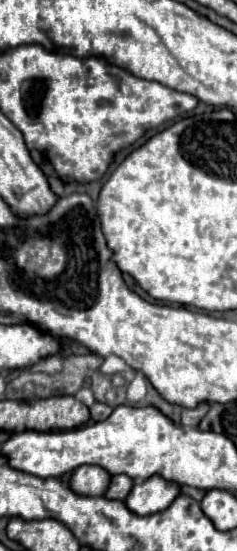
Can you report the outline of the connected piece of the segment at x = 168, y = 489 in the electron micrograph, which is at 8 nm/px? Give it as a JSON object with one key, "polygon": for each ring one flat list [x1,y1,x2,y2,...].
{"polygon":[[154,475,142,483,134,483,130,495,126,497,126,507,136,515,154,515,164,511,180,493,176,483,166,483,166,479]]}

